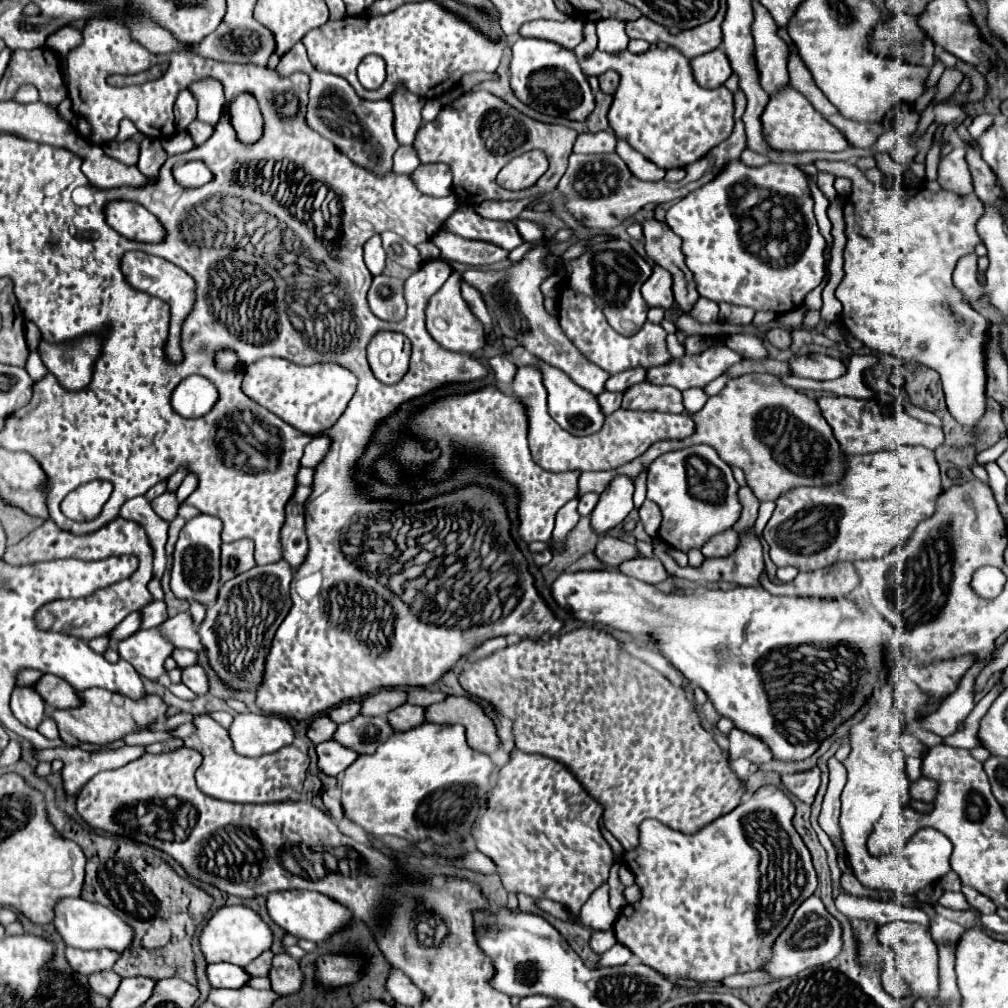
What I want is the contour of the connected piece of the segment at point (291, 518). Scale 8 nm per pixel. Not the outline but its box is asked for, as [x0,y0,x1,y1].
[279,486,309,568]

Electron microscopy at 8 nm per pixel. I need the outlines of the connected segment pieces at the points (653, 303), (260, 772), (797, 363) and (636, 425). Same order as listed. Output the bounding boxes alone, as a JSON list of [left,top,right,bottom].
[[641,266,673,310],[185,714,309,804],[789,354,847,380],[513,366,693,472]]

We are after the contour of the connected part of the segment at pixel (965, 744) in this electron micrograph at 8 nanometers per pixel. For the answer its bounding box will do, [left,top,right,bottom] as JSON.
[943,682,1003,750]

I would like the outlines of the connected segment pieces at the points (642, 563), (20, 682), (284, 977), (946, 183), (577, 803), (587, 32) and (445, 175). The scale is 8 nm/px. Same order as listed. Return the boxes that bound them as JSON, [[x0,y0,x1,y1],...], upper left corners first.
[[617,558,667,584],[15,670,43,688],[269,954,303,994],[937,148,973,194],[473,750,613,922],[573,22,597,58],[411,164,451,196]]

